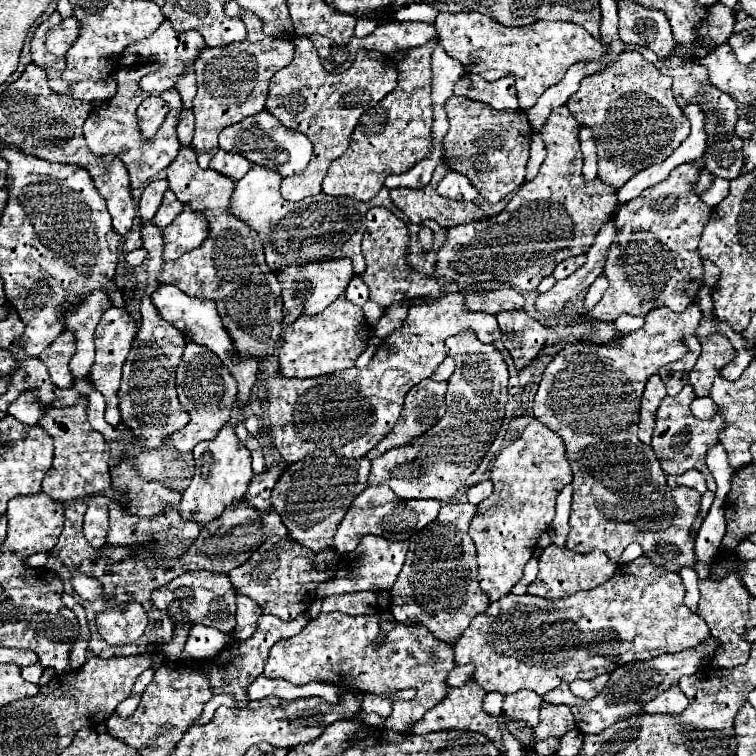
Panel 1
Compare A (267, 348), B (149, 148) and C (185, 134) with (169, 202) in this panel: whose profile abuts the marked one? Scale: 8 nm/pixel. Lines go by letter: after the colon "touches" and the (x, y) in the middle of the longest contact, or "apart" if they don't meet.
A: touches (176, 196)
B: apart
C: apart

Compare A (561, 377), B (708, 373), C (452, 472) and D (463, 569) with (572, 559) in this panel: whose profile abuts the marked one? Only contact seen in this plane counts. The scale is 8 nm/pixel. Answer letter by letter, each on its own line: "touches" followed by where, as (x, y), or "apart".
A: touches (590, 550)
B: apart
C: apart
D: apart

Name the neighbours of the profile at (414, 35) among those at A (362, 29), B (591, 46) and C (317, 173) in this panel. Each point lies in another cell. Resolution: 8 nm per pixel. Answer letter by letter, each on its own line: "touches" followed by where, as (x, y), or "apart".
A: touches (369, 33)
B: touches (436, 31)
C: touches (376, 51)

